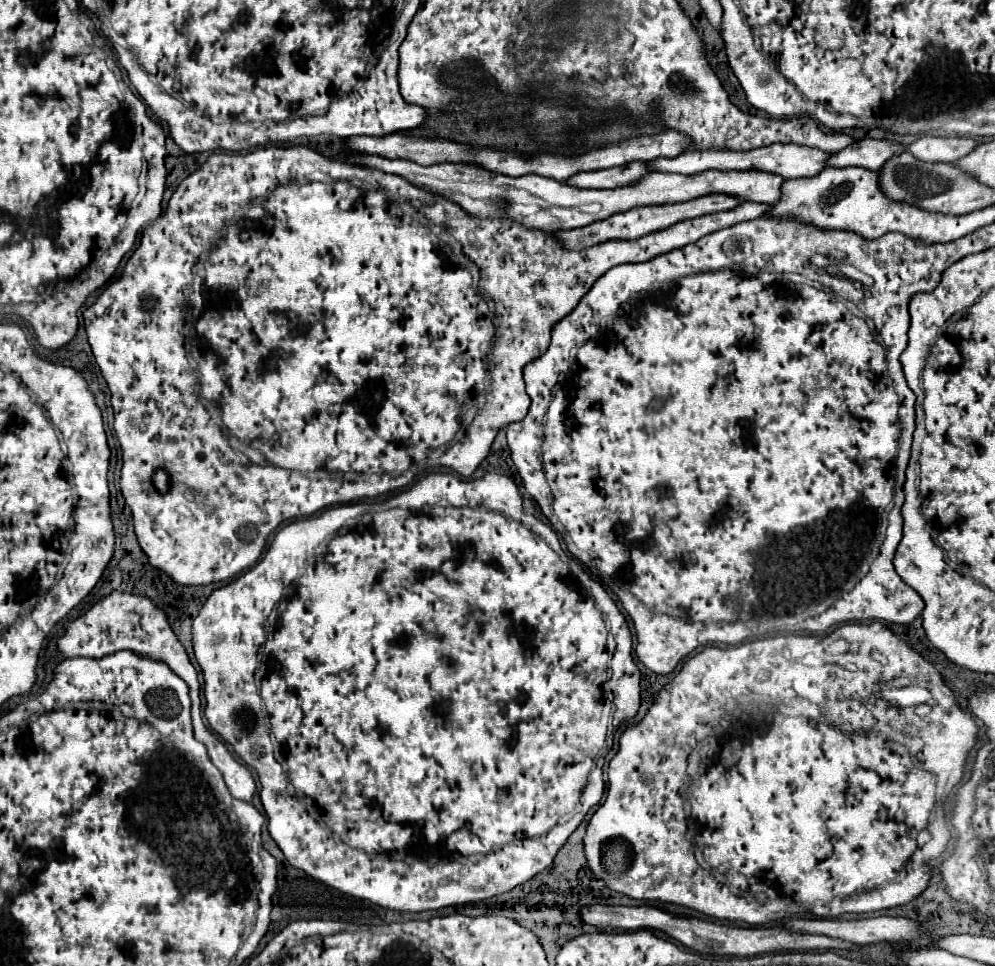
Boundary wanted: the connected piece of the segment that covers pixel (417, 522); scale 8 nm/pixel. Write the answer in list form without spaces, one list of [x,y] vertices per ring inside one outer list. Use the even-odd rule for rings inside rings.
[[[431,472],[431,474],[427,474],[427,476],[425,476],[425,478],[421,478],[421,480],[419,480],[419,482],[417,482],[417,484],[415,484],[415,486],[413,486],[413,488],[411,488],[411,490],[405,490],[405,492],[401,492],[401,494],[397,494],[397,496],[393,496],[393,498],[391,498],[391,500],[395,500],[395,498],[397,498],[397,500],[399,500],[399,506],[407,506],[407,510],[405,510],[405,508],[389,508],[389,510],[385,510],[385,512],[371,512],[371,510],[365,510],[365,512],[361,512],[361,514],[359,514],[359,506],[351,506],[351,504],[349,504],[349,506],[337,506],[337,508],[331,508],[331,510],[327,510],[327,512],[323,512],[323,514],[321,514],[321,516],[313,516],[313,518],[303,518],[303,520],[295,520],[295,522],[291,522],[291,524],[287,524],[287,526],[285,526],[285,528],[281,528],[281,530],[279,530],[279,532],[277,532],[277,534],[275,534],[275,538],[273,538],[273,542],[271,542],[271,546],[269,546],[269,550],[267,550],[267,552],[265,552],[265,556],[263,556],[263,558],[261,558],[261,560],[259,560],[259,562],[257,562],[257,564],[255,564],[255,566],[253,566],[253,568],[249,568],[249,570],[247,570],[247,572],[245,572],[245,574],[241,574],[241,576],[239,576],[239,578],[235,578],[235,580],[233,580],[233,582],[229,582],[229,584],[225,584],[225,586],[221,586],[221,588],[217,588],[217,590],[213,590],[213,594],[211,594],[211,596],[209,596],[209,598],[207,598],[207,602],[205,602],[205,604],[203,604],[203,608],[201,608],[201,612],[199,612],[199,614],[197,614],[197,618],[195,618],[195,620],[193,620],[193,648],[195,648],[195,658],[197,658],[197,662],[199,662],[199,666],[201,666],[201,670],[203,670],[203,676],[205,676],[205,698],[207,698],[207,706],[205,706],[205,716],[207,716],[207,720],[209,720],[209,724],[211,724],[211,728],[213,728],[213,730],[215,730],[215,732],[217,732],[217,734],[219,734],[219,736],[221,736],[221,738],[223,738],[223,740],[227,740],[227,742],[229,742],[229,744],[231,744],[231,746],[233,746],[233,750],[235,750],[235,752],[237,752],[237,756],[239,756],[239,758],[241,758],[241,760],[243,760],[243,762],[245,762],[245,764],[247,764],[247,766],[249,766],[249,768],[253,768],[253,770],[255,770],[255,772],[257,772],[257,776],[259,776],[259,782],[261,782],[261,786],[263,786],[263,788],[261,788],[261,802],[263,802],[263,808],[265,808],[265,812],[267,812],[267,818],[269,818],[269,824],[267,824],[267,828],[269,828],[269,834],[271,834],[271,836],[273,836],[273,840],[275,840],[275,842],[277,842],[277,844],[279,844],[279,848],[281,848],[281,850],[283,850],[283,854],[285,854],[285,858],[287,858],[287,862],[289,862],[289,864],[291,864],[291,866],[295,866],[295,868],[299,868],[299,870],[303,870],[303,872],[305,872],[305,874],[309,874],[309,876],[313,876],[313,878],[315,878],[315,880],[321,880],[321,882],[323,882],[323,884],[327,884],[327,886],[331,886],[331,888],[335,888],[335,890],[339,890],[339,892],[343,892],[343,894],[349,894],[349,896],[355,896],[355,898],[359,898],[359,900],[369,900],[369,902],[371,902],[371,904],[377,904],[377,906],[383,906],[383,908],[391,908],[391,910],[399,910],[399,912],[423,912],[423,910],[439,910],[439,908],[445,908],[445,906],[457,906],[457,904],[469,904],[469,902],[479,902],[479,900],[485,900],[485,898],[493,898],[493,896],[497,896],[497,894],[503,894],[503,892],[509,892],[509,890],[513,890],[513,888],[515,888],[515,886],[519,886],[519,884],[523,884],[523,882],[527,882],[527,880],[529,880],[529,878],[533,878],[533,876],[535,876],[535,874],[539,874],[539,872],[541,872],[541,870],[545,870],[545,868],[549,868],[549,866],[551,866],[551,862],[553,862],[553,858],[555,858],[555,854],[557,854],[557,852],[559,852],[559,848],[561,848],[561,846],[563,846],[563,844],[565,844],[565,842],[567,842],[567,838],[569,838],[569,836],[571,836],[571,832],[573,832],[573,830],[575,830],[575,828],[577,828],[577,826],[579,826],[579,822],[581,822],[581,820],[583,820],[583,816],[585,816],[585,812],[587,812],[587,810],[589,810],[589,808],[591,808],[591,806],[595,806],[595,804],[597,804],[597,802],[599,802],[599,800],[601,800],[601,796],[603,796],[603,790],[605,790],[605,782],[603,782],[603,762],[605,762],[605,754],[607,754],[607,752],[609,752],[609,750],[611,750],[611,738],[613,738],[613,736],[615,736],[615,732],[617,732],[617,728],[619,728],[619,726],[621,726],[621,722],[625,722],[625,720],[629,720],[629,718],[635,718],[635,716],[637,716],[637,710],[639,710],[639,706],[641,706],[641,684],[639,684],[639,682],[641,682],[641,674],[639,674],[639,668],[637,668],[637,666],[635,666],[635,662],[633,662],[633,655],[632,655],[632,652],[633,652],[633,648],[632,648],[632,645],[633,645],[633,642],[632,642],[632,639],[633,639],[633,636],[632,636],[632,634],[631,634],[631,630],[629,630],[629,626],[627,626],[627,620],[625,620],[625,624],[623,624],[623,614],[621,614],[621,612],[619,612],[619,608],[617,608],[617,606],[615,606],[615,604],[613,604],[613,600],[611,600],[611,598],[609,598],[609,596],[607,596],[607,592],[605,592],[605,590],[603,590],[603,588],[601,588],[601,586],[599,586],[599,584],[595,584],[595,582],[593,582],[593,580],[591,580],[591,588],[581,588],[581,586],[579,586],[579,582],[577,582],[577,578],[575,578],[575,576],[573,576],[573,572],[571,572],[571,562],[567,562],[567,560],[563,560],[563,556],[561,556],[561,552],[563,552],[563,548],[561,548],[561,542],[559,542],[559,538],[557,538],[557,534],[555,534],[555,530],[553,530],[553,528],[551,528],[551,526],[547,526],[547,524],[543,524],[543,522],[541,522],[541,520],[537,520],[537,518],[535,518],[535,516],[529,516],[529,514],[525,514],[525,512],[523,512],[523,506],[521,506],[521,494],[519,494],[519,488],[517,488],[517,484],[515,484],[515,482],[513,482],[513,480],[511,480],[511,478],[509,478],[509,476],[505,476],[505,474],[497,474],[497,472],[491,472],[491,474],[485,474],[485,476],[481,476],[481,478],[475,478],[475,480],[463,480],[463,478],[459,478],[459,476],[455,476],[455,474],[441,474],[441,472]],[[269,614],[271,614],[271,616],[275,616],[275,618],[277,618],[277,620],[275,620],[275,622],[273,622],[273,624],[268,624],[268,619],[267,619],[267,616],[269,616]],[[261,644],[263,644],[263,680],[261,680],[261,682],[258,682],[258,681],[256,681],[256,679],[255,679],[255,671],[256,671],[256,669],[257,669],[257,666],[258,666],[258,660],[257,660],[257,656],[258,656],[258,652],[259,652],[259,646],[261,646]],[[605,682],[607,682],[607,684],[609,684],[609,688],[611,688],[611,690],[613,690],[613,693],[612,693],[612,692],[611,692],[611,691],[604,691],[604,688],[603,688],[603,684],[605,684]],[[243,712],[249,712],[249,724],[247,724],[247,728],[241,728],[241,724],[239,724],[239,720],[241,720],[241,714],[243,714]],[[283,744],[285,744],[285,746],[287,746],[287,750],[289,750],[289,752],[287,752],[287,768],[289,768],[289,770],[287,770],[287,773],[286,773],[286,771],[285,771],[285,769],[284,769],[284,768],[283,768],[283,764],[282,764],[282,763],[280,763],[280,762],[279,762],[279,761],[278,761],[278,760],[277,760],[277,759],[276,759],[276,758],[275,758],[275,753],[276,753],[276,751],[279,751],[279,752],[281,752],[281,754],[282,754],[282,755],[283,755],[283,754],[284,754],[284,746],[283,746]],[[289,782],[291,782],[291,784],[293,784],[293,788],[295,788],[295,796],[297,796],[297,798],[299,798],[299,800],[301,800],[301,802],[305,802],[305,804],[301,804],[301,802],[299,802],[299,800],[297,800],[297,798],[295,798],[295,796],[291,796],[291,794],[289,794]],[[577,802],[583,802],[583,804],[585,804],[585,808],[583,808],[583,812],[579,812],[579,814],[575,814],[575,806],[577,806]],[[405,822],[427,822],[427,826],[413,826],[413,824],[405,824]]]

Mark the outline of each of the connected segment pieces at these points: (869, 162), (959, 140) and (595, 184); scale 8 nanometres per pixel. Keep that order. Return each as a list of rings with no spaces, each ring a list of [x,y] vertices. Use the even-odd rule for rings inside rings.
[[[863,138],[863,140],[849,144],[841,152],[831,154],[825,164],[833,166],[833,168],[859,166],[859,168],[877,172],[877,168],[881,168],[881,164],[885,164],[885,160],[889,160],[889,156],[901,154],[901,150],[905,150],[901,144],[893,144],[889,140]]]
[[[921,136],[909,146],[909,152],[923,162],[957,162],[961,156],[967,156],[975,146],[977,142],[973,138],[963,136]]]
[[[629,162],[625,166],[607,168],[607,170],[593,170],[593,172],[577,172],[565,180],[575,188],[617,188],[625,186],[633,180],[639,180],[647,174],[647,166],[643,162]]]

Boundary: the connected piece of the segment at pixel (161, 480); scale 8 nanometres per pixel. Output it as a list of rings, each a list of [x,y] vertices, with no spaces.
[[[159,468],[159,470],[153,472],[153,486],[155,486],[155,490],[161,492],[161,494],[169,490],[169,474],[167,474],[163,468]]]

